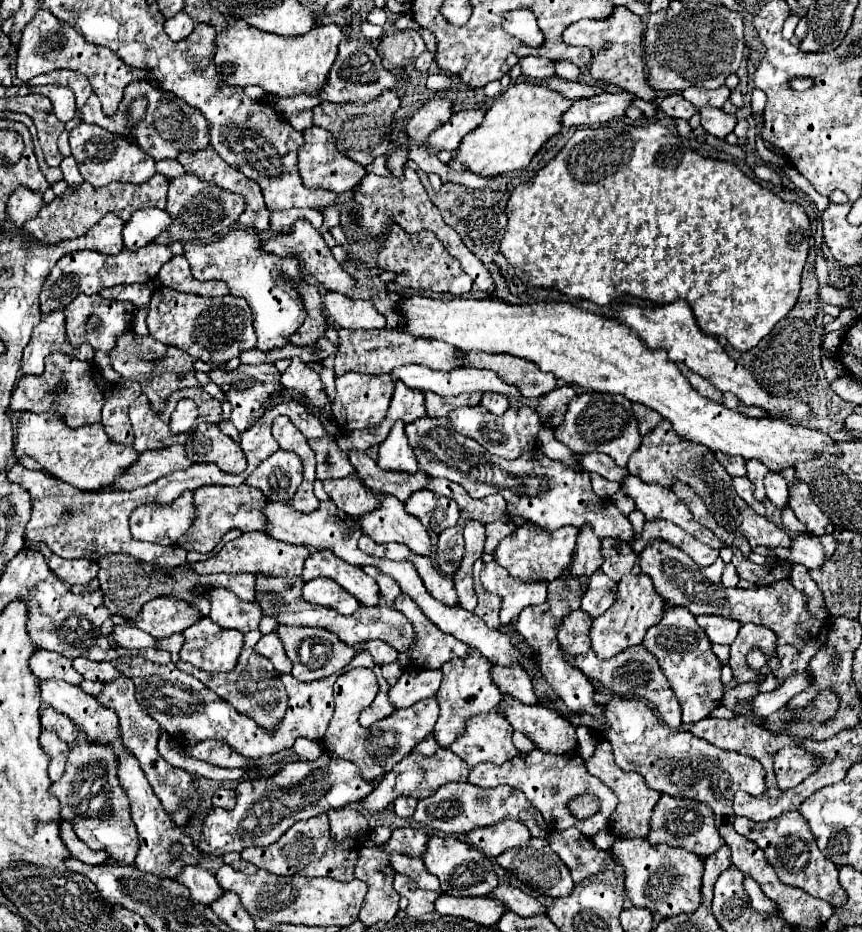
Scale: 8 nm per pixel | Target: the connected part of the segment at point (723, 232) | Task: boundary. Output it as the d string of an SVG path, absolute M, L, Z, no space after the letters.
M613 121L595 129L577 129L573 137L565 143L565 147L543 169L539 169L533 181L521 183L511 191L507 203L507 217L509 223L499 249L505 255L505 259L515 267L517 277L527 287L555 287L569 297L589 299L597 305L607 305L621 293L629 293L639 299L649 299L657 305L685 299L691 305L701 331L713 337L723 335L737 351L749 351L751 347L755 347L765 335L771 333L775 323L781 321L793 309L799 295L799 279L807 259L811 237L809 217L801 205L783 201L773 191L749 179L735 163L701 157L699 153L689 151L689 147L683 145L669 145L669 129L661 123L627 125L623 121Z

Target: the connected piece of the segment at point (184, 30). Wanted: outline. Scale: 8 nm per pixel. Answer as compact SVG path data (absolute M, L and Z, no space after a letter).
M177 13L175 17L171 17L171 19L165 21L165 33L169 35L171 41L185 39L193 31L193 27L195 27L195 23L185 13Z

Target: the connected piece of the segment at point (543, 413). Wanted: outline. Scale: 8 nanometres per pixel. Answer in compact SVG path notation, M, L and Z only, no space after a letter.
M561 385L557 389L553 389L551 393L539 397L539 403L535 405L541 423L543 425L551 425L555 429L555 425L563 423L563 417L567 413L567 405L569 401L575 397L575 387L573 385Z

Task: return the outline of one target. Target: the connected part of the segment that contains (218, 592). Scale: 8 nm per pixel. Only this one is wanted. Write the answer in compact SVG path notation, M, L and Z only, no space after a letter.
M211 589L211 619L223 629L237 629L241 633L257 631L261 609L257 603L241 601L227 589Z

